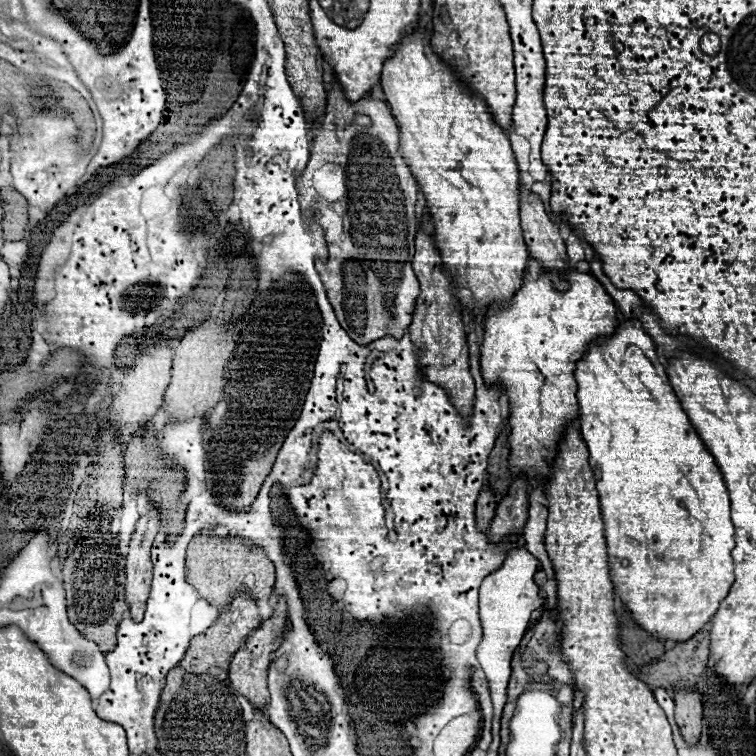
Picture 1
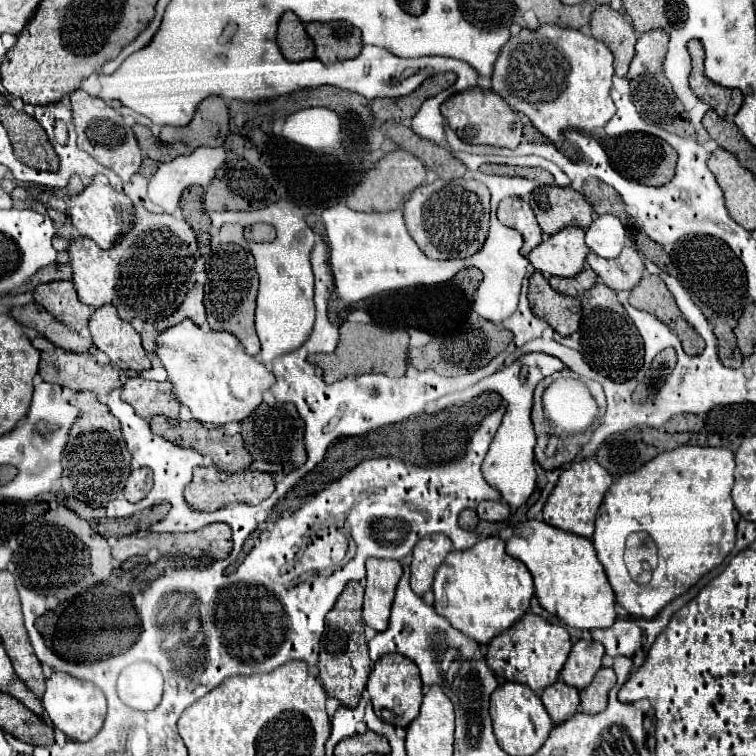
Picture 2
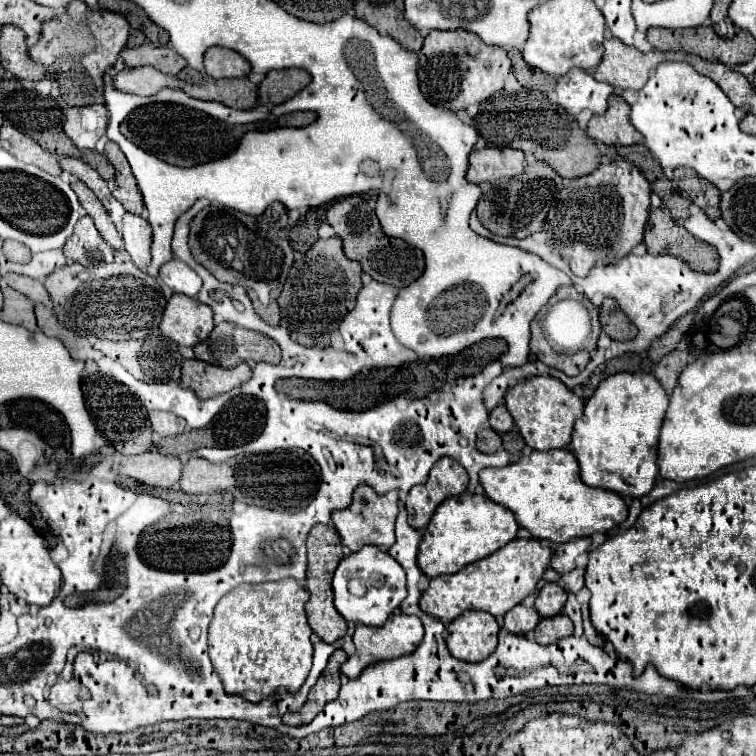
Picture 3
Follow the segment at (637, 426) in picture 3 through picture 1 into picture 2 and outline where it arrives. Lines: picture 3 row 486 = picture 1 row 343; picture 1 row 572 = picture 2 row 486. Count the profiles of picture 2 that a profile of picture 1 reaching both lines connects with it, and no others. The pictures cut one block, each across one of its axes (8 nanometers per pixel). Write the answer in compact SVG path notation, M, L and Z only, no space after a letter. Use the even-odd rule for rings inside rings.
M680 446L670 452L662 452L650 462L642 464L638 470L622 474L606 492L604 502L596 516L596 532L592 544L596 548L598 560L602 562L610 586L616 594L616 602L628 610L634 618L652 620L662 612L666 604L682 596L692 588L704 574L722 564L722 560L732 552L736 540L736 524L732 518L732 486L734 486L734 456L728 448L702 448L702 446ZM632 532L646 532L658 544L658 568L654 570L652 582L648 586L634 584L624 566L624 542Z

